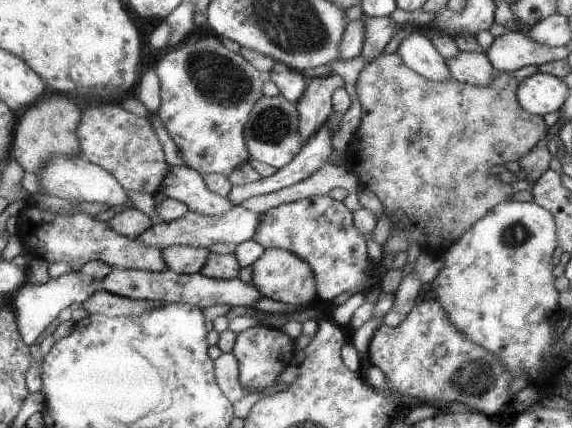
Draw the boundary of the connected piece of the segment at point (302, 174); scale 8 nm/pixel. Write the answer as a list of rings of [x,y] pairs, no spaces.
[[[326,123],[308,140],[308,144],[302,148],[302,151],[290,164],[278,169],[272,176],[262,178],[259,182],[233,186],[227,198],[230,198],[230,202],[240,205],[252,196],[270,194],[298,184],[301,180],[306,180],[312,174],[316,174],[324,164],[328,164],[332,152],[332,130]]]

